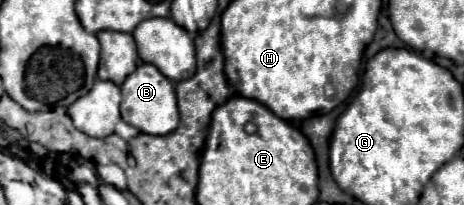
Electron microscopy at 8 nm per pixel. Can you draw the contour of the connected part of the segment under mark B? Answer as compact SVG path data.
M141 63L121 85L123 101L121 101L121 117L125 123L137 127L141 133L149 135L167 135L179 125L179 107L177 95L173 91L171 81L159 73L155 65Z

